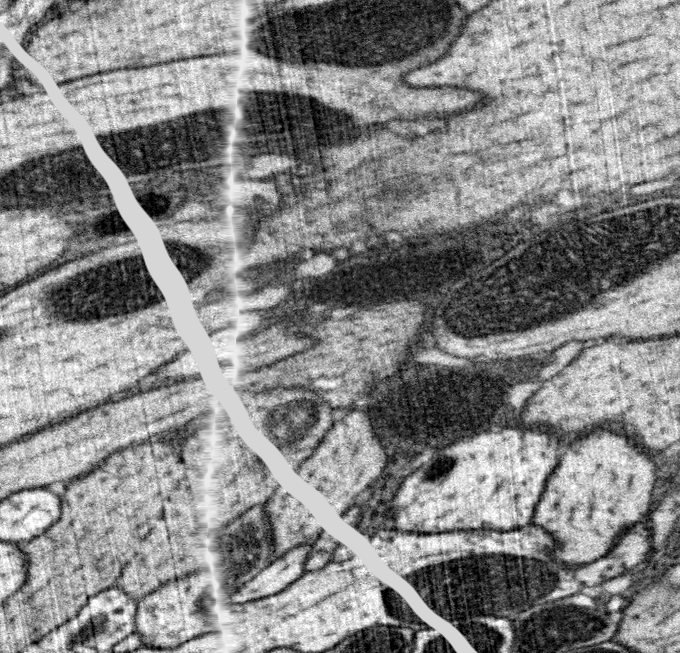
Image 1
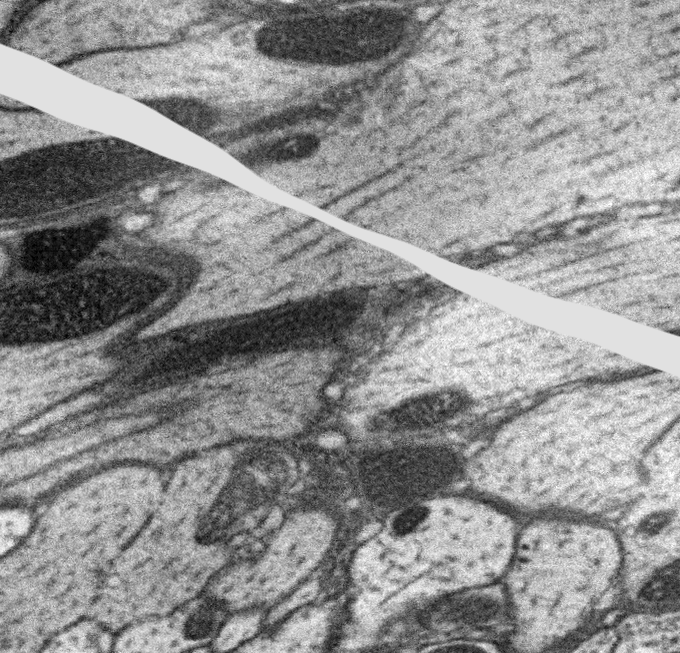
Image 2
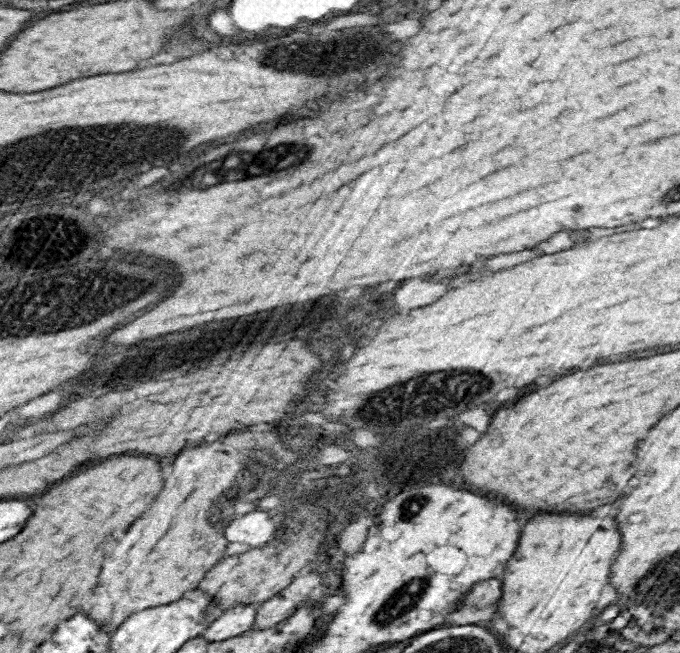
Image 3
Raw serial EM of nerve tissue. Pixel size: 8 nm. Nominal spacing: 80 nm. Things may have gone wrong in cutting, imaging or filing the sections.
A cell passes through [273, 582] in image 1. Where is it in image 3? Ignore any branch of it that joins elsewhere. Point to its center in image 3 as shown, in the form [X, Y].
[234, 621]

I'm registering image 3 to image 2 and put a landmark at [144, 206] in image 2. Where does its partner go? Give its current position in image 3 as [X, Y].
[149, 194]

